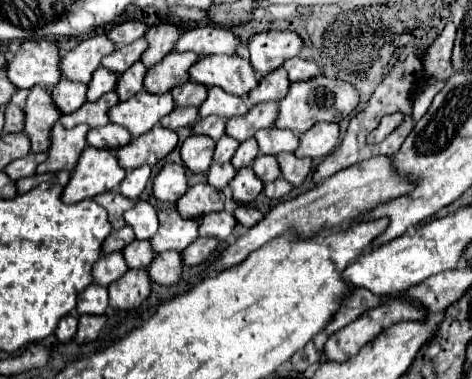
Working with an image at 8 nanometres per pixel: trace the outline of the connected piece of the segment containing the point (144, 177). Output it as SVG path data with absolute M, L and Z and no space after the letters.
M141 166L141 168L137 168L137 170L127 174L127 178L119 186L119 192L125 198L139 198L143 194L143 190L147 188L149 178L151 178L151 168L149 166Z

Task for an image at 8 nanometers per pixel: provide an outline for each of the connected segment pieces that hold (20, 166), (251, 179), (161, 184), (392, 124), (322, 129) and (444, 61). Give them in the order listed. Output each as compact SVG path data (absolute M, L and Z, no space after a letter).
M27 154L25 158L19 158L19 160L13 160L5 172L11 180L19 180L19 178L25 178L25 176L33 176L35 174L35 168L39 162L43 162L47 158L47 154Z
M245 168L245 170L237 172L237 176L229 184L229 188L233 192L235 202L249 204L263 192L263 182L255 176L255 172L251 168Z
M165 164L153 180L153 194L159 202L175 204L187 190L187 176L181 164Z
M389 114L389 116L385 116L383 120L381 120L381 124L369 134L369 144L377 144L377 142L381 142L381 140L385 140L399 124L401 124L401 120L403 120L403 116L401 114Z
M319 122L307 134L303 134L297 148L297 158L325 158L339 142L339 124Z
M449 22L439 34L439 38L427 50L427 56L425 56L427 82L447 80L453 74L453 68L451 68L453 42L455 42L455 26Z

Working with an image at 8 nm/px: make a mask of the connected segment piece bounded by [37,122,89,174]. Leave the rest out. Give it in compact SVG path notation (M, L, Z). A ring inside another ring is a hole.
M57 122L51 132L49 158L43 164L39 164L37 174L61 172L61 170L73 172L81 152L87 148L87 140L85 140L87 132L89 132L89 126L85 126L85 124L79 124L71 130L67 130Z

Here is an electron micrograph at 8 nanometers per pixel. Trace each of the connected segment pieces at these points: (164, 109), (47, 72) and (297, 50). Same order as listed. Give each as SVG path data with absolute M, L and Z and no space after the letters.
M147 90L137 92L133 98L119 102L109 110L109 120L127 128L133 138L149 132L165 114L175 110L173 96L167 94L149 94Z
M25 40L5 72L17 88L33 88L37 84L53 88L61 80L59 48L49 40Z
M261 32L251 36L249 40L249 52L251 52L251 64L257 72L263 76L281 68L285 60L293 56L301 56L303 40L291 32Z

